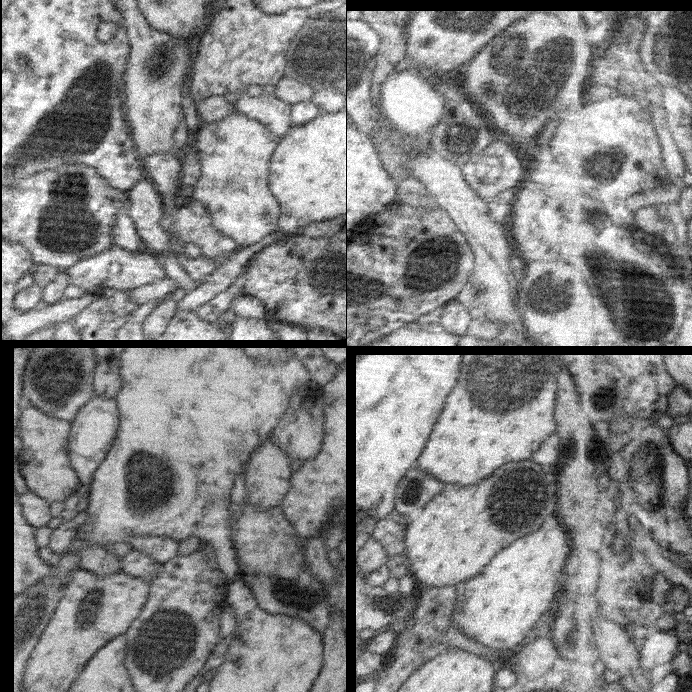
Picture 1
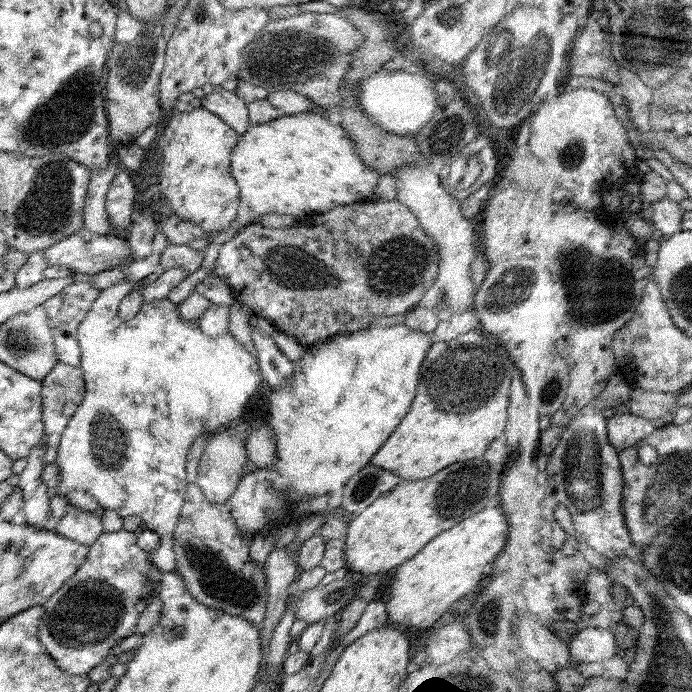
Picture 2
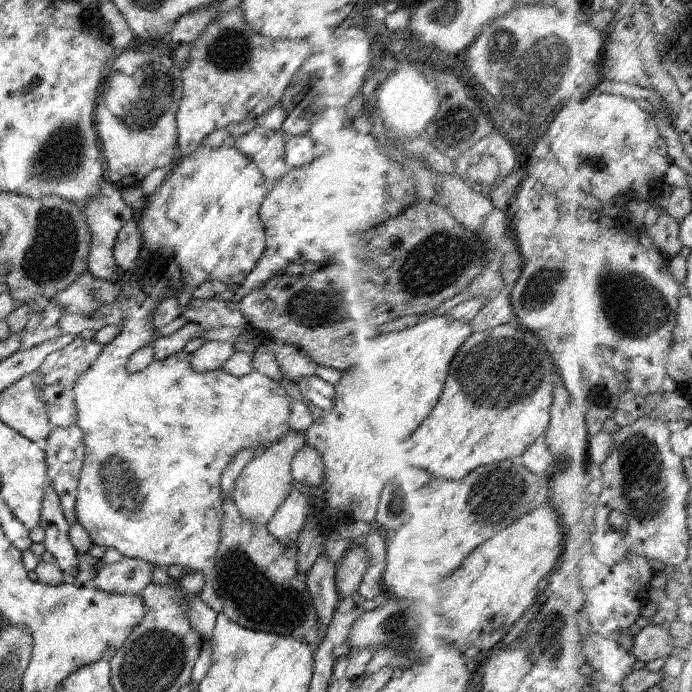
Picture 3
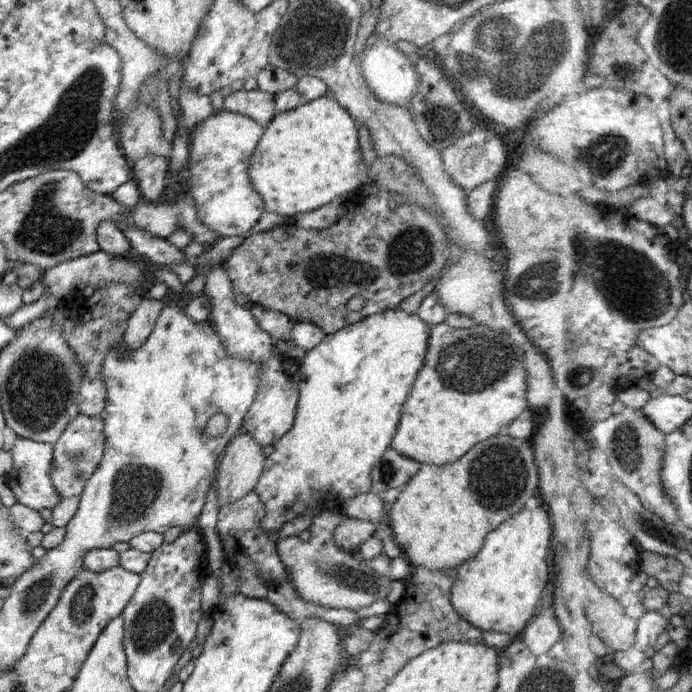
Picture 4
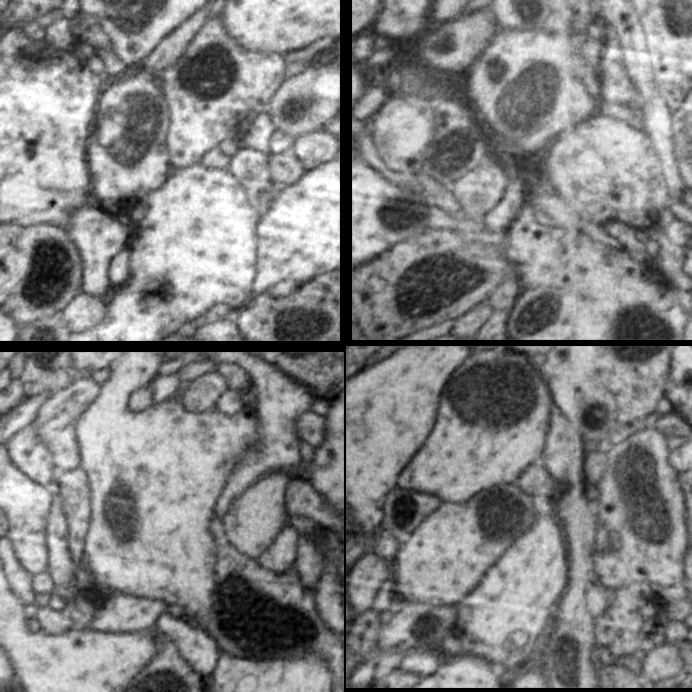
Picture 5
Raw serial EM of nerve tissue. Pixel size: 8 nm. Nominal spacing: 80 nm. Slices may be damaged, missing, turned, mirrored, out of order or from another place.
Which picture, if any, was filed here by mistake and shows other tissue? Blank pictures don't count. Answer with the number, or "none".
none

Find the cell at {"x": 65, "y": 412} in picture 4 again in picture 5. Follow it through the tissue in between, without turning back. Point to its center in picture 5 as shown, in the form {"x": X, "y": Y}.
{"x": 28, "y": 452}

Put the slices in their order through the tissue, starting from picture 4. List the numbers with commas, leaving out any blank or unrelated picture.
4, 1, 2, 3, 5

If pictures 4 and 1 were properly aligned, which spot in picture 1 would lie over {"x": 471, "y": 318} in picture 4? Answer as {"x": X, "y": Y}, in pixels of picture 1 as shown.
{"x": 493, "y": 332}

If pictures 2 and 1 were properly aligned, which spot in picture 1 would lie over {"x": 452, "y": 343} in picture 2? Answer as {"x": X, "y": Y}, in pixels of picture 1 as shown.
{"x": 486, "y": 336}

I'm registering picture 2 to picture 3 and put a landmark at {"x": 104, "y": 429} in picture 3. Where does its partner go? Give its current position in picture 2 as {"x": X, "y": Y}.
{"x": 96, "y": 372}

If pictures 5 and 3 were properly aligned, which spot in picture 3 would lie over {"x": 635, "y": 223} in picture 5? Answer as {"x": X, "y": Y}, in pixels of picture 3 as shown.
{"x": 633, "y": 196}

